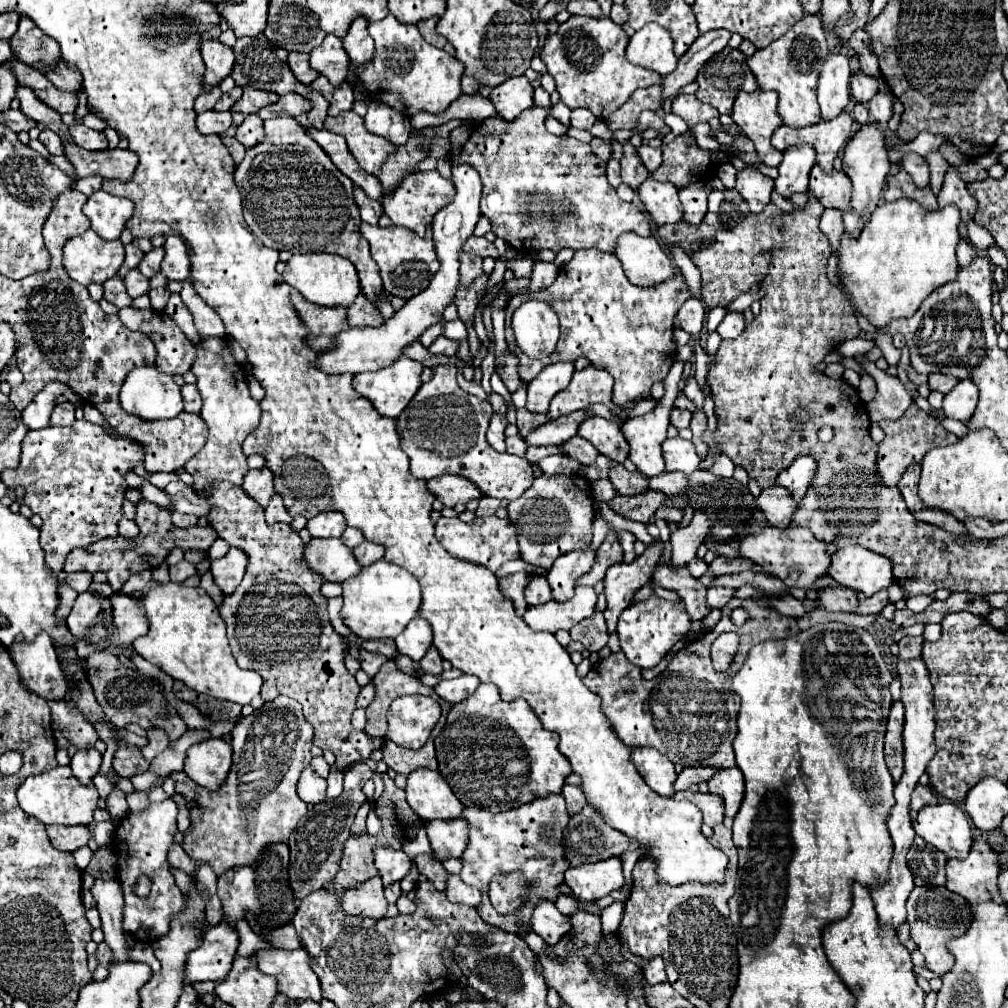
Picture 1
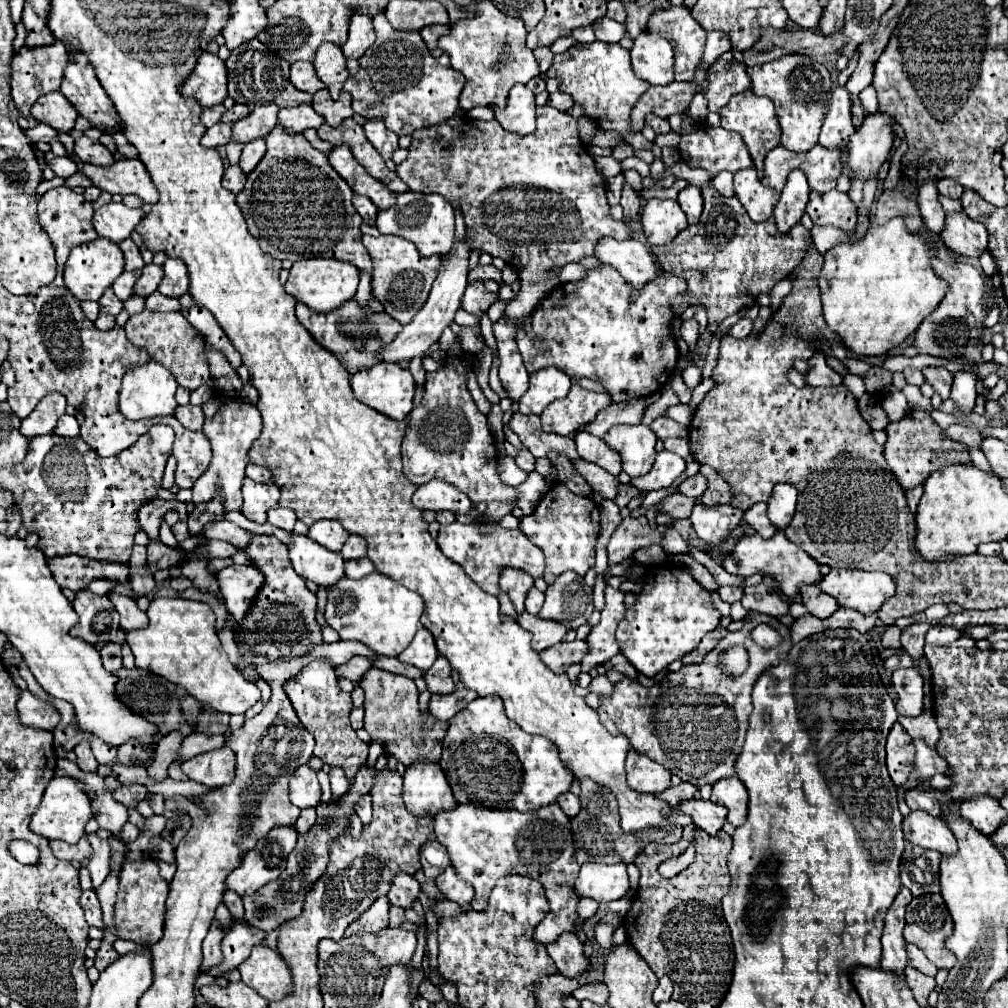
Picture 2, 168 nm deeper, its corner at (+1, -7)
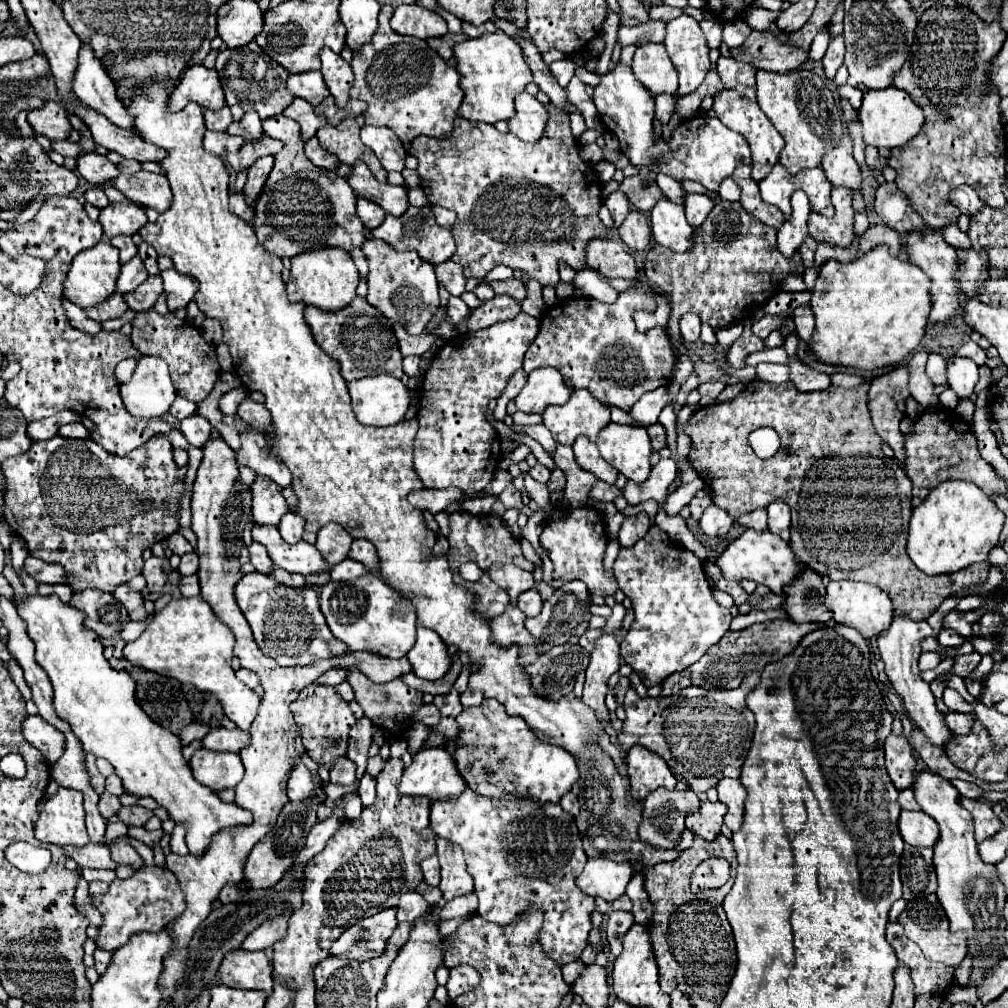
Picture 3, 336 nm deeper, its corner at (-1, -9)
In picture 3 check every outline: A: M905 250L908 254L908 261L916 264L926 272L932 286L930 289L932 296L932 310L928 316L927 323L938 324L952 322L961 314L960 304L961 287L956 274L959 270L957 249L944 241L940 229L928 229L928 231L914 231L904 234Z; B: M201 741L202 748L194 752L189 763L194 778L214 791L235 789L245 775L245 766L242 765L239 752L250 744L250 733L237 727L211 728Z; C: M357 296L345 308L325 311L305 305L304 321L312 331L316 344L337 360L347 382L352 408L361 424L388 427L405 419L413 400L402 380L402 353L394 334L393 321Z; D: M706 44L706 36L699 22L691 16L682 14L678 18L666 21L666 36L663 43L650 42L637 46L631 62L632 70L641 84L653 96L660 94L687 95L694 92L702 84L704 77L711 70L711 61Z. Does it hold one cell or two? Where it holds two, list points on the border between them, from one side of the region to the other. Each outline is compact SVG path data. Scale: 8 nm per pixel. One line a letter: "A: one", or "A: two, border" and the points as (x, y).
A: one
B: two, border (202, 748), (220, 750), (238, 753)
C: two, border (399, 379), (394, 375), (383, 372), (347, 382)
D: two, border (663, 42), (678, 77), (677, 92)

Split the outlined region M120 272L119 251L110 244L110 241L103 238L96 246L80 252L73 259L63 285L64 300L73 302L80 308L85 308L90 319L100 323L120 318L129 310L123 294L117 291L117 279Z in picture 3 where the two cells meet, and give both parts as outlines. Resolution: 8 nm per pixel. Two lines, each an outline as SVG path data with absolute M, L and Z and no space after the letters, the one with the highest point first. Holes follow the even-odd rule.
M103 240L75 256L70 265L70 270L64 281L64 300L73 302L80 308L89 308L104 302L106 298L117 291L117 279L121 272L119 251L110 244L110 241Z
M118 291L113 292L104 302L85 308L86 314L90 319L100 323L114 318L120 318L127 310L129 310L129 306L126 304L123 294L120 294Z

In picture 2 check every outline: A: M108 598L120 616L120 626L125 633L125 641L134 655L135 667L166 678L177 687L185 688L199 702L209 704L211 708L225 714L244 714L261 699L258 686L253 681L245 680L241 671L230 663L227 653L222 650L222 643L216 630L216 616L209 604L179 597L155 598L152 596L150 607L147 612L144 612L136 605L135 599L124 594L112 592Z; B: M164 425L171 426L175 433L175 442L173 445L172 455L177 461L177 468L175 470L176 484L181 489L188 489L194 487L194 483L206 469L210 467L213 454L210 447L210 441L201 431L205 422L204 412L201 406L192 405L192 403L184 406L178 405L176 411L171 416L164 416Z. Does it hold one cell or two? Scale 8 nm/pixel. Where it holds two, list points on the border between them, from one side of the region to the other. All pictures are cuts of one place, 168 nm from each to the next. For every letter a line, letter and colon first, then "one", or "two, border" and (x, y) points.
A: two, border (147, 612), (148, 623), (143, 628), (132, 629), (125, 633)
B: two, border (173, 414), (187, 429), (200, 431)

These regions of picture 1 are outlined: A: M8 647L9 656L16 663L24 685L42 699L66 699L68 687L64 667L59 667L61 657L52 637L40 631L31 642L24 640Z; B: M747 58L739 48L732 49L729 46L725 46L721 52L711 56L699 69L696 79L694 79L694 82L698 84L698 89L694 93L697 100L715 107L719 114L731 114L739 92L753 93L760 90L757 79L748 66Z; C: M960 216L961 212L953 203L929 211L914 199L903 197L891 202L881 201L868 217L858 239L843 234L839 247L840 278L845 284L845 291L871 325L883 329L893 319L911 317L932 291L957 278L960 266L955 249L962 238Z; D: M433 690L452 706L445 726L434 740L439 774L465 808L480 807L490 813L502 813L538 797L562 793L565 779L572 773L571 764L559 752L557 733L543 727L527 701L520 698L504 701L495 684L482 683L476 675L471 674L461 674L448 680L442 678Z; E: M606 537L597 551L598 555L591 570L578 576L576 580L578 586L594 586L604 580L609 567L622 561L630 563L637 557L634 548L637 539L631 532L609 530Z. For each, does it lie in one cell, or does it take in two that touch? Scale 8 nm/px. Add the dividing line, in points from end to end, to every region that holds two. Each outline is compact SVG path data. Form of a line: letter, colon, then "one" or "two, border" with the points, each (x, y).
A: one
B: one
C: one
D: two, border (481, 681), (471, 694), (451, 705)
E: two, border (616, 532), (620, 546), (623, 560)

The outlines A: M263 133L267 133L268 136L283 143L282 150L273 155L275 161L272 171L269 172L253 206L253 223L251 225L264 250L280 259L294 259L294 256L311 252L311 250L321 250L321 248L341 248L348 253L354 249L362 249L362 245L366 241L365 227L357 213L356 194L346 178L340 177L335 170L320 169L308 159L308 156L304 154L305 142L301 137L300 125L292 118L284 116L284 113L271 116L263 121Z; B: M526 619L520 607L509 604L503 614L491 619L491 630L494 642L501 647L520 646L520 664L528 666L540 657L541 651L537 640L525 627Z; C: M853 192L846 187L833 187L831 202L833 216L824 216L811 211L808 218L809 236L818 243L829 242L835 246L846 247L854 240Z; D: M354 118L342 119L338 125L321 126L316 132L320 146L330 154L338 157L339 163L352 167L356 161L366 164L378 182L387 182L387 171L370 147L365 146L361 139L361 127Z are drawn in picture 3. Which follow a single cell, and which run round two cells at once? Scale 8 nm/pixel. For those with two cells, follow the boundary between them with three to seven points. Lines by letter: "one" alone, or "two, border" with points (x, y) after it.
A: one
B: one
C: one
D: one

